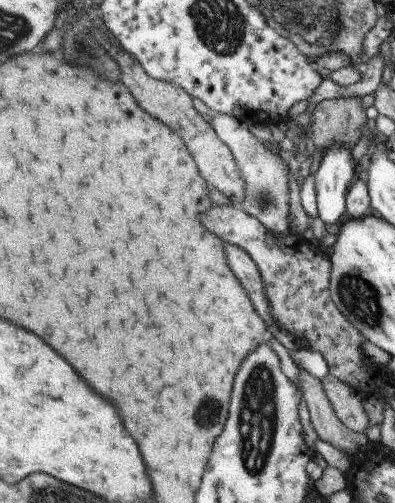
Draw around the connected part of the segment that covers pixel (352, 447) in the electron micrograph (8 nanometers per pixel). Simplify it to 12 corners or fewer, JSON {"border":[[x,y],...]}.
{"border":[[299,368],[298,386],[319,439],[357,452],[365,433],[335,415],[321,379]]}

